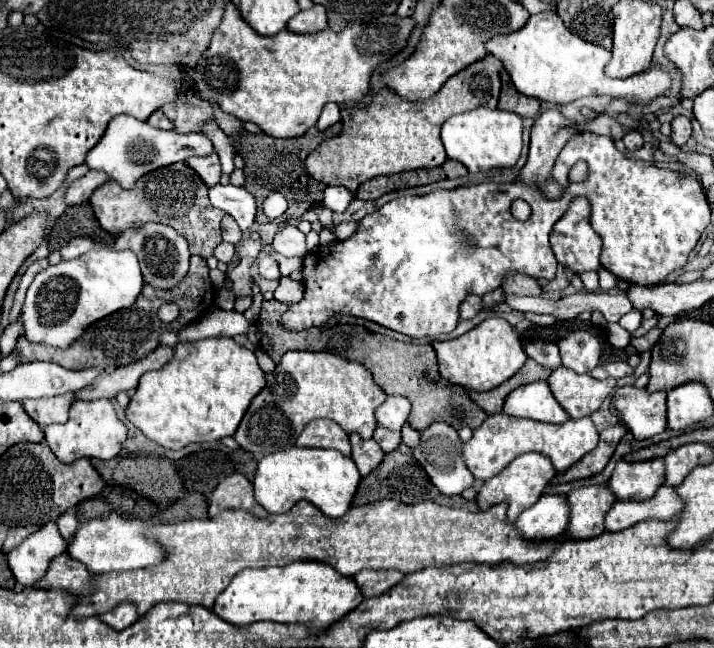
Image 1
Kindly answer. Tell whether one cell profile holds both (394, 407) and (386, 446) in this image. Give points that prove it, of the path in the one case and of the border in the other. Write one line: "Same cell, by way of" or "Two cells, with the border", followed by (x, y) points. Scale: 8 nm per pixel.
Two cells, with the border (378, 425), (384, 426), (389, 430), (400, 431)

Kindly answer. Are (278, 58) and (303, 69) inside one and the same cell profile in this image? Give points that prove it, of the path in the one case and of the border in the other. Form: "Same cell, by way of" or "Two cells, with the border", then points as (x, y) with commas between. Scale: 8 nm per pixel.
Same cell, by way of (291, 63)

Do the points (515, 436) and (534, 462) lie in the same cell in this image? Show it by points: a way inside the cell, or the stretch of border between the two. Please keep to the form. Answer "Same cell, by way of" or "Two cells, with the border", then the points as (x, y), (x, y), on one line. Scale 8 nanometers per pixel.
Two cells, with the border (485, 481), (502, 472), (515, 458), (529, 452), (540, 452), (548, 456), (548, 459), (551, 459), (555, 467), (556, 473)

